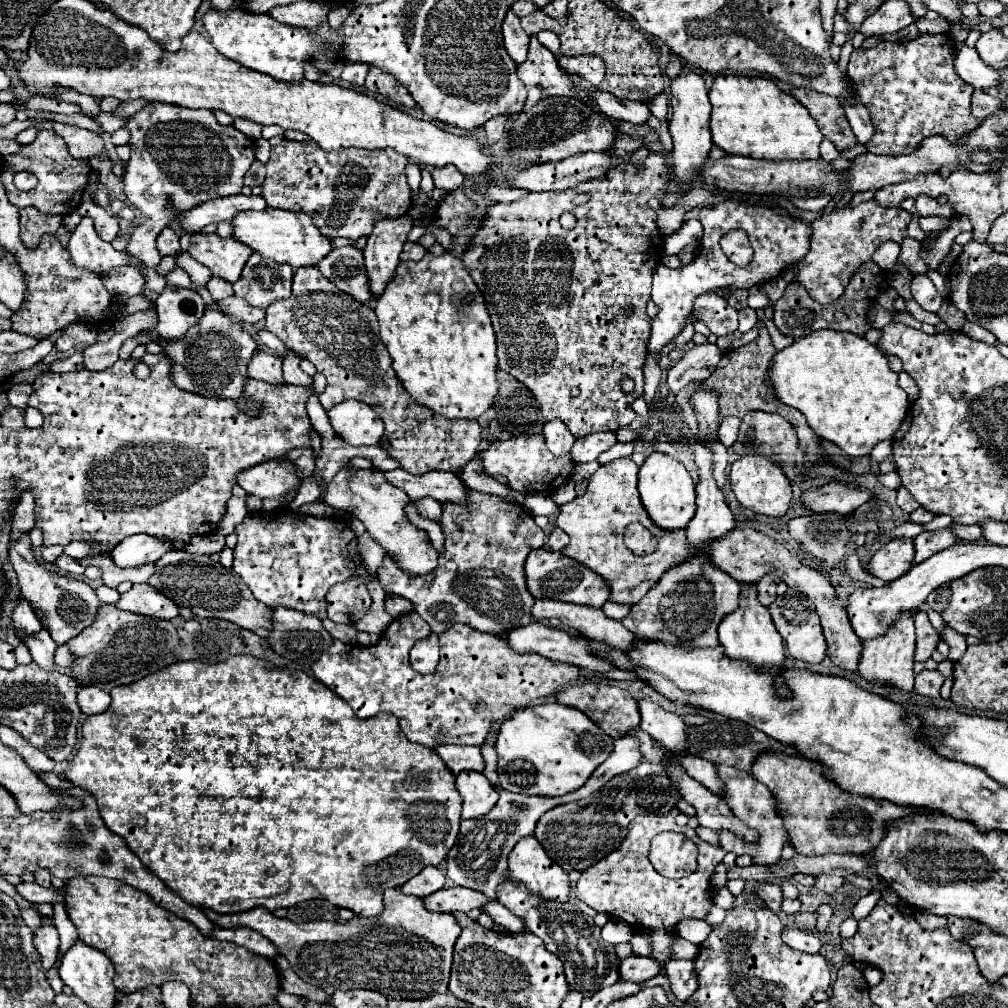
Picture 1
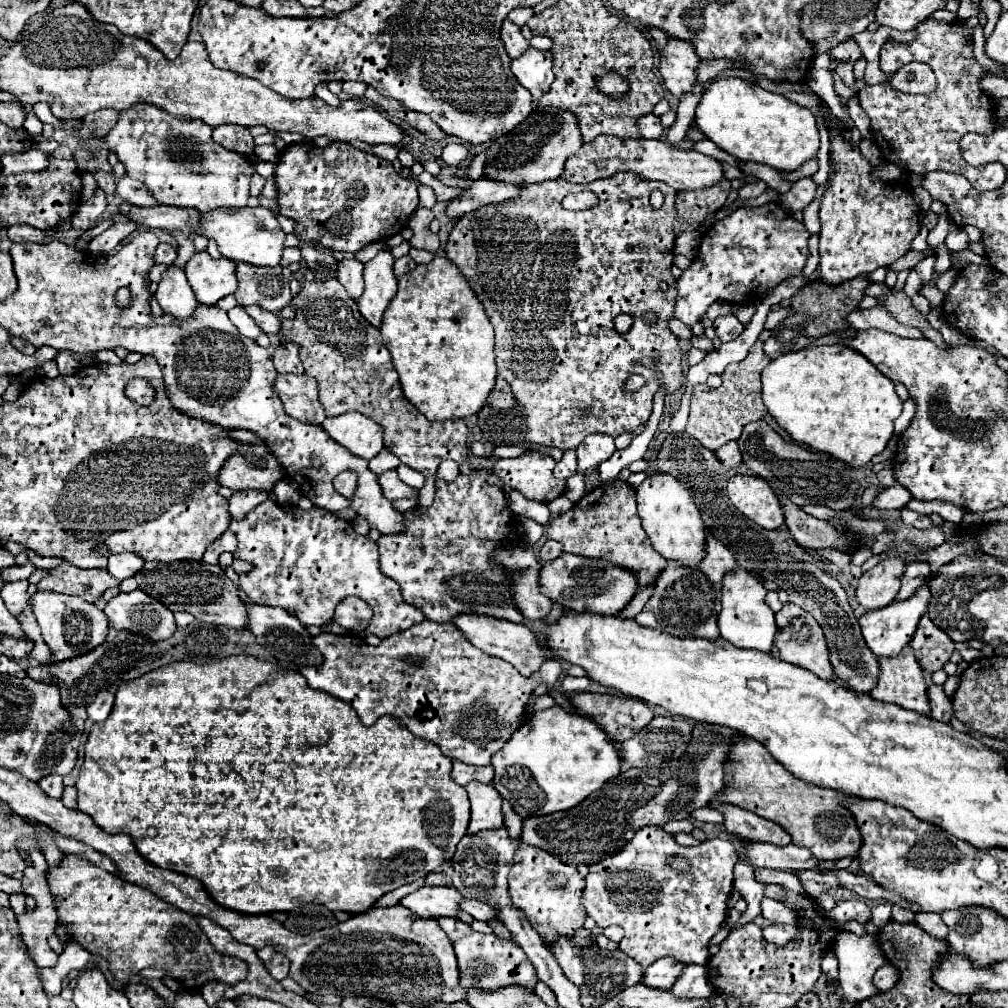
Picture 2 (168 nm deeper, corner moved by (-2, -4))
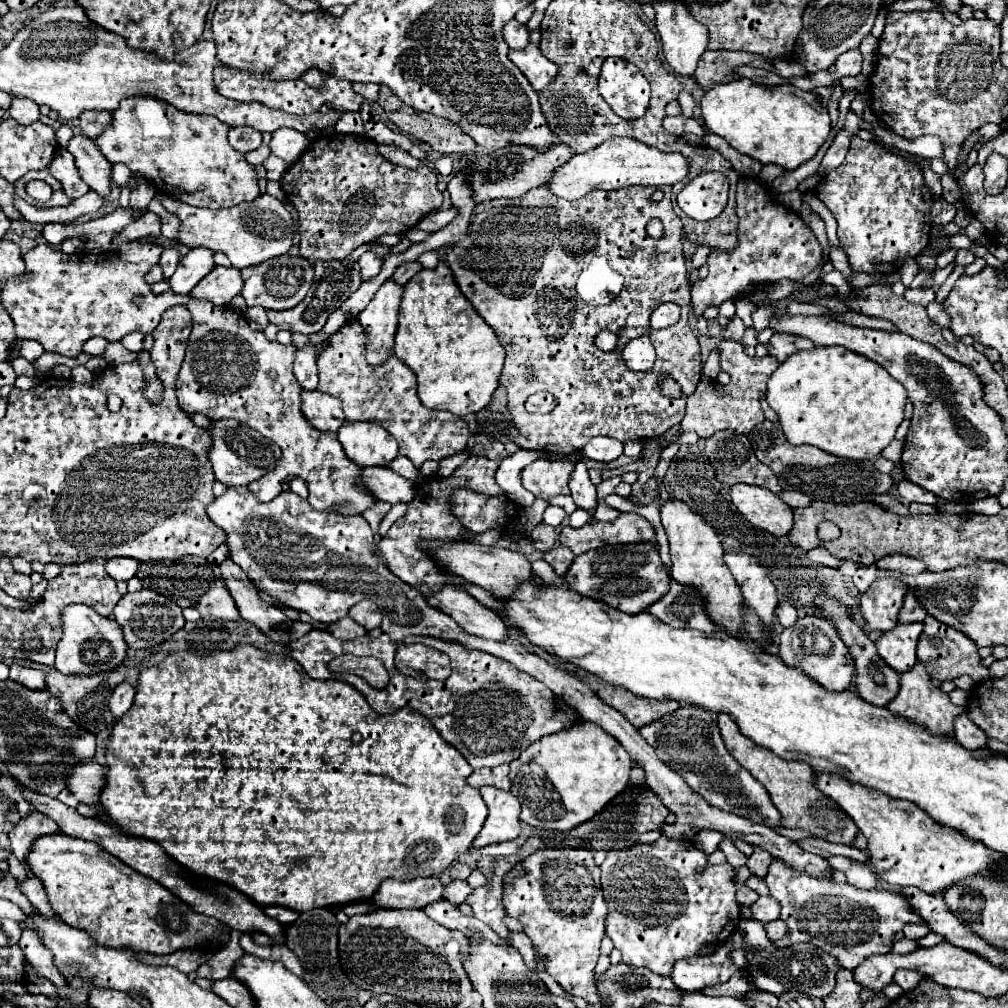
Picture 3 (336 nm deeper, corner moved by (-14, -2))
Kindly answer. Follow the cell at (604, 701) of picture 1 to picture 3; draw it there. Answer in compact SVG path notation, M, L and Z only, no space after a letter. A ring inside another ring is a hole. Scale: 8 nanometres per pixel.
M605 686L599 692L599 698L619 710L635 728L641 728L653 720L659 720L661 716L675 712L679 708L679 702L675 700L649 700L631 694L627 688L621 686Z

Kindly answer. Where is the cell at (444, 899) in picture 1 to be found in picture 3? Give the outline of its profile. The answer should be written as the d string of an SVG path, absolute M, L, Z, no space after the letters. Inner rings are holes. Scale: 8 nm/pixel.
M387 878L381 882L379 890L367 902L373 904L375 908L395 910L395 908L423 908L441 898L443 884L437 878L413 878L413 880Z

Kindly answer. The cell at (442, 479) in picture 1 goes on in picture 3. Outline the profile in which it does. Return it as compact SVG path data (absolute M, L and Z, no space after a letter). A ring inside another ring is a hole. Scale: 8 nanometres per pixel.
M363 468L359 486L367 486L367 490L371 490L377 500L389 504L411 502L415 496L415 484L395 474L391 468Z

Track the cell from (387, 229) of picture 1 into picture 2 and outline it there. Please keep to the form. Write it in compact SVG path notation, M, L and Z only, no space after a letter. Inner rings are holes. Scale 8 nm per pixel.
M383 248L377 252L373 260L365 264L363 278L365 278L365 292L357 300L359 312L373 324L381 324L381 316L391 302L391 298L397 294L397 278L393 272L393 254L389 248Z

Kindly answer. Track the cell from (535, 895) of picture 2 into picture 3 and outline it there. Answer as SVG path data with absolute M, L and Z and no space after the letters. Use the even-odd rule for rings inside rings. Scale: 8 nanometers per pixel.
M569 848L537 850L523 860L523 872L525 874L517 876L507 892L503 890L505 912L523 922L523 932L533 942L535 954L545 962L547 974L551 974L567 994L581 996L589 1006L597 1006L601 1000L593 970L605 936L607 904L599 882L601 870L593 862L593 852Z

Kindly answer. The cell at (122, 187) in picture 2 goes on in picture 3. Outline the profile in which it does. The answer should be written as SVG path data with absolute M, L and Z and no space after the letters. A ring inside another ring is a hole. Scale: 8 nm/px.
M157 194L155 198L161 200L167 212L177 214L181 220L179 232L175 236L175 242L187 246L187 248L209 248L211 252L223 252L235 268L247 268L261 264L269 258L281 256L291 248L293 240L293 220L281 200L261 194L255 198L255 202L231 206L231 208L221 208L221 210L209 210L209 208L195 208L189 206L177 198L171 198L167 194Z

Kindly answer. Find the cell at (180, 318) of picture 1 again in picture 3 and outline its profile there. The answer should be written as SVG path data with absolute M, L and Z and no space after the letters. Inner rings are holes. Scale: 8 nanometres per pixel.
M193 248L179 260L175 274L169 280L169 286L177 294L187 294L195 288L199 280L203 280L215 268L213 252L207 248Z

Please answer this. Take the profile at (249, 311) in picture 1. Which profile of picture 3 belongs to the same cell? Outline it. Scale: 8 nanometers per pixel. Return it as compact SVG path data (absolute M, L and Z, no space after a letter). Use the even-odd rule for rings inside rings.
M317 262L315 264L315 282L311 286L311 296L303 298L303 302L299 302L299 306L291 308L291 310L283 310L283 312L267 310L269 322L273 322L279 330L315 334L325 326L329 314L335 312L361 286L361 282L363 280L359 278L359 272L355 268L343 268L341 262Z

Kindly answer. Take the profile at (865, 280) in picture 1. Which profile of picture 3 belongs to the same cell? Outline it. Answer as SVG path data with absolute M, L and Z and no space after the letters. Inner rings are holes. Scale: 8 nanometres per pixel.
M773 334L767 344L769 354L777 362L785 362L791 354L795 354L799 350L809 350L809 348L813 348L813 342L809 342L807 338L791 336L791 334Z

